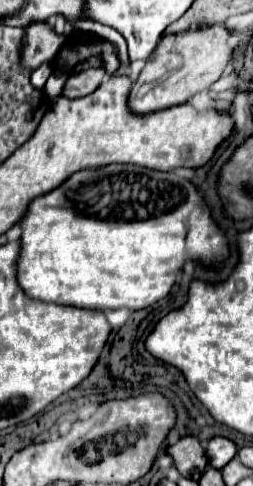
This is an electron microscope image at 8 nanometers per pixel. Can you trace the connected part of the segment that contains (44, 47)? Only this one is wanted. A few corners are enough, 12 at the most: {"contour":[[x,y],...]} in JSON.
{"contour":[[50,24],[26,28],[22,62],[30,70],[54,58],[64,36]]}

